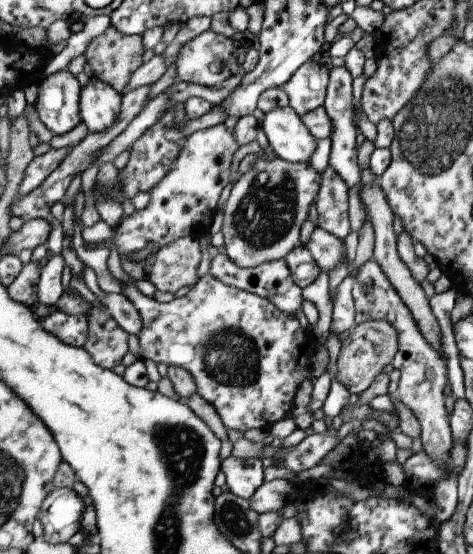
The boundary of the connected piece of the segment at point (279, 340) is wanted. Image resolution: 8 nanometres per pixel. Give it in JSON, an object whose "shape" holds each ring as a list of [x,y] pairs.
{"shape":[[[209,272],[201,276],[198,279],[198,282],[189,288],[186,294],[180,298],[172,299],[167,303],[158,303],[152,297],[140,293],[140,291],[134,287],[132,281],[120,283],[122,285],[121,294],[132,303],[132,306],[138,311],[141,318],[142,328],[136,335],[139,340],[137,354],[143,356],[140,357],[140,359],[152,360],[152,362],[155,362],[156,364],[162,362],[162,364],[166,364],[168,367],[180,367],[186,370],[194,381],[195,392],[208,404],[211,404],[214,407],[221,423],[228,429],[239,430],[243,433],[249,428],[258,427],[260,428],[260,431],[264,433],[270,429],[274,422],[288,416],[288,412],[291,412],[291,409],[293,408],[294,393],[300,382],[305,378],[312,379],[312,375],[310,374],[309,356],[314,346],[306,340],[306,331],[300,327],[298,319],[296,319],[294,315],[283,313],[265,298],[255,295],[254,293],[249,293],[248,291],[243,291],[242,289],[237,289],[236,287],[226,286],[224,283],[216,280]]]}

